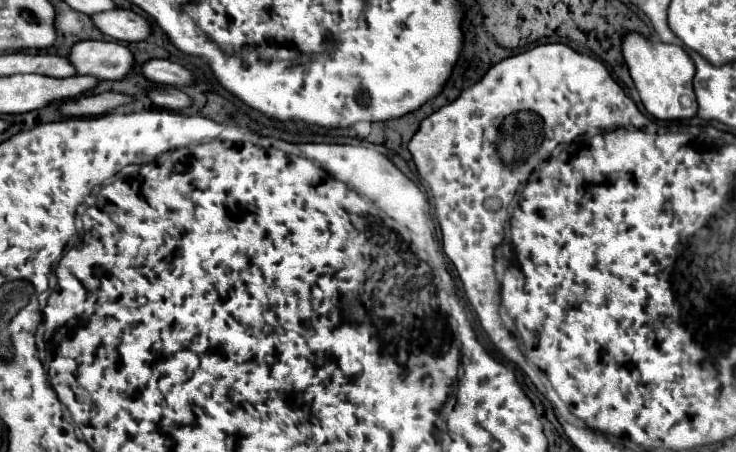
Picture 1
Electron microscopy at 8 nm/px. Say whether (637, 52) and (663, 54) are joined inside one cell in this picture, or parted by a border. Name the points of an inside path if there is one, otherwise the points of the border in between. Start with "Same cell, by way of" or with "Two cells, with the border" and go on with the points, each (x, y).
Same cell, by way of (658, 61)

